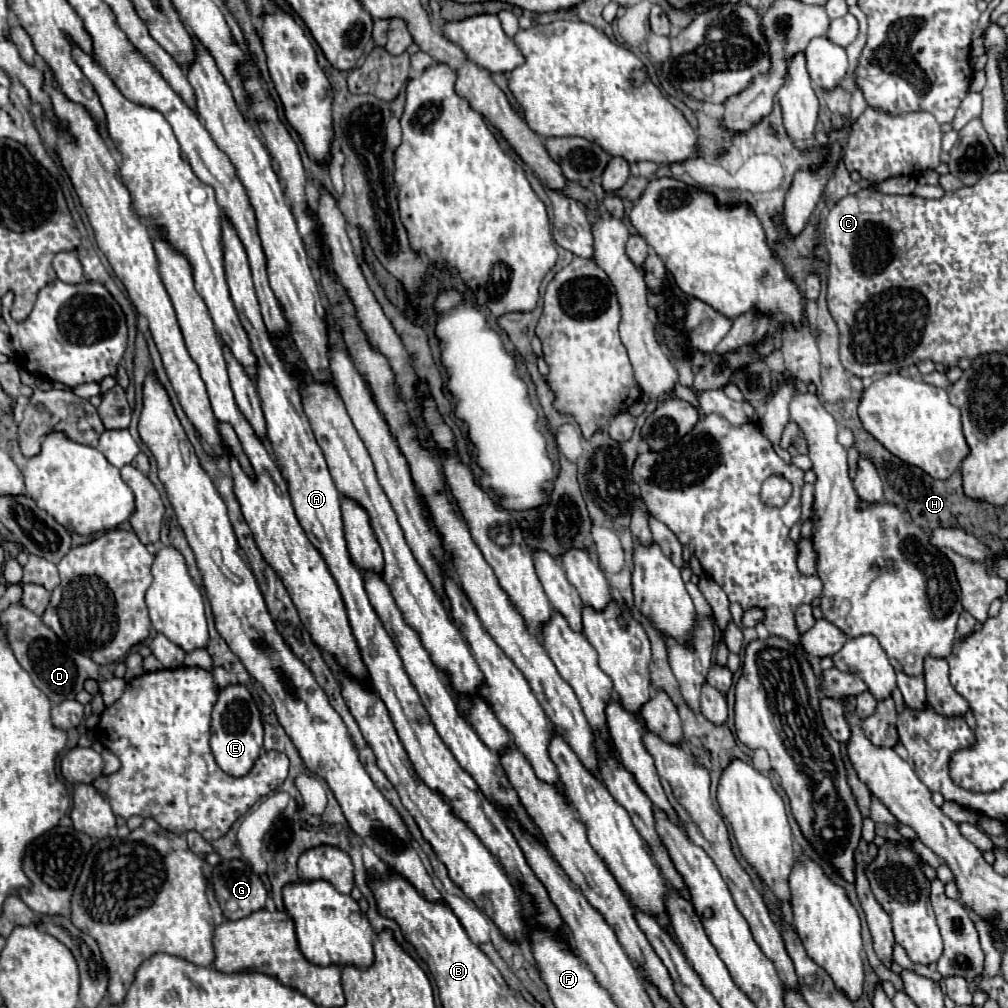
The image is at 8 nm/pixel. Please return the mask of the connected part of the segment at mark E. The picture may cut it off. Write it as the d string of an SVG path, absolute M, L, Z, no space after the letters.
M232 683L232 685L220 689L218 701L212 711L210 727L212 727L210 729L212 731L210 747L212 747L212 755L214 755L216 763L220 765L220 769L234 777L246 775L260 755L262 737L264 737L260 711L258 711L258 705L254 703L252 693L240 683Z

